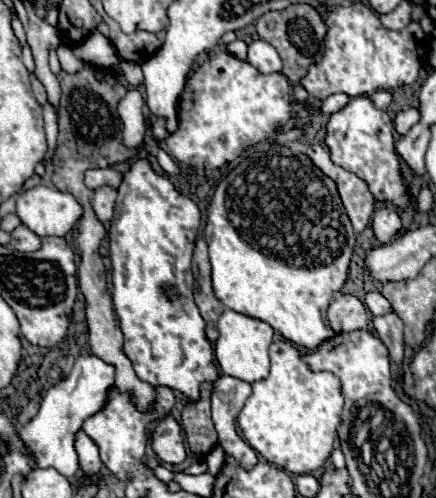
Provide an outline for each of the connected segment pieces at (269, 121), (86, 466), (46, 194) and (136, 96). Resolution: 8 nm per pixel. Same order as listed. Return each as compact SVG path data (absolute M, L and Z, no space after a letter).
M217 52L215 56L211 56L209 60L203 62L203 66L199 66L197 72L191 74L191 78L187 80L187 86L185 86L185 92L181 96L181 102L179 102L179 128L177 132L173 132L169 138L167 138L167 148L169 148L169 154L173 158L177 158L179 162L183 164L189 164L189 166L203 166L203 168L221 168L225 162L233 162L245 148L253 146L253 144L259 144L263 140L269 140L273 138L273 132L277 132L279 128L283 128L287 122L291 120L291 84L287 80L287 76L283 74L261 74L257 68L253 68L249 62L243 62L239 58L235 58L233 54L229 52Z
M79 432L75 440L75 448L79 454L79 464L85 470L85 474L97 474L101 468L101 460L99 460L99 450L95 442L87 438L85 432Z
M35 186L17 198L15 214L37 236L65 236L83 216L83 206L69 192Z
M131 88L117 106L117 112L123 120L123 144L129 148L143 144L143 136L147 130L143 106L145 106L145 100L137 88Z

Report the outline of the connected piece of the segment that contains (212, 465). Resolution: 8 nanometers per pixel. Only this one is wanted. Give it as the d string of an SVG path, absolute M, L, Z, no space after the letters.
M219 444L205 456L205 462L207 462L207 466L209 466L209 474L213 474L213 476L217 476L217 472L221 470L221 466L223 466L223 460L225 460L225 452L223 452L223 448L219 448Z

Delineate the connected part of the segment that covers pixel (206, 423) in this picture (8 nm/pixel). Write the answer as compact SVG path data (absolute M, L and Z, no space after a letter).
M211 382L201 384L201 400L189 402L183 410L183 428L187 444L197 456L205 456L217 444L217 432L211 422Z

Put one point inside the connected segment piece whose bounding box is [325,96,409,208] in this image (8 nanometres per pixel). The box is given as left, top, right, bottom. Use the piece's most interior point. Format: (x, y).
(360, 137)

